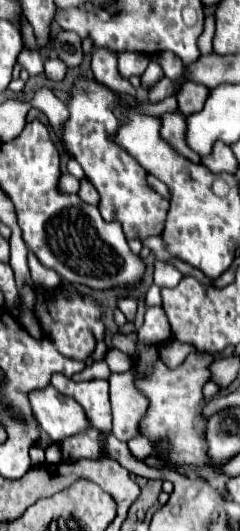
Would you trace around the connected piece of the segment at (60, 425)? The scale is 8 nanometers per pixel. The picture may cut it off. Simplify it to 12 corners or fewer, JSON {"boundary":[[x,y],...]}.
{"boundary":[[53,385],[29,391],[39,427],[53,441],[91,431],[81,405]]}

